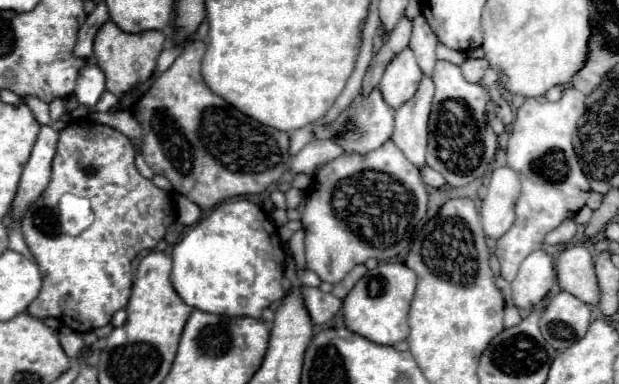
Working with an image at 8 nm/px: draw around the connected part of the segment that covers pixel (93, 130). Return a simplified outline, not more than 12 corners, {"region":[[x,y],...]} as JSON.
{"region":[[112,126],[60,132],[22,236],[28,306],[76,332],[128,304],[170,196]]}

